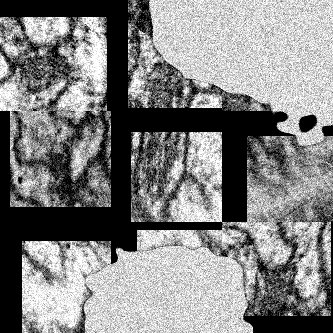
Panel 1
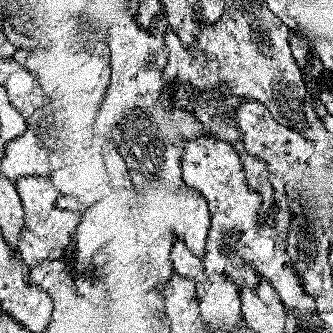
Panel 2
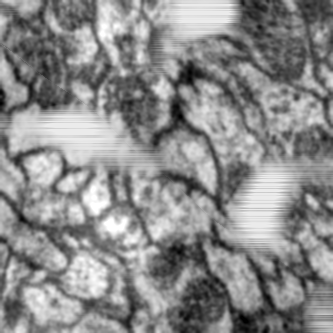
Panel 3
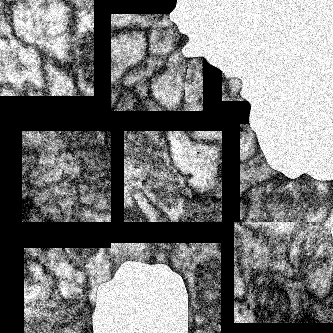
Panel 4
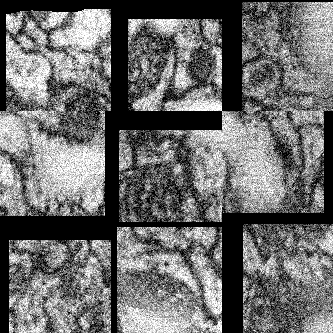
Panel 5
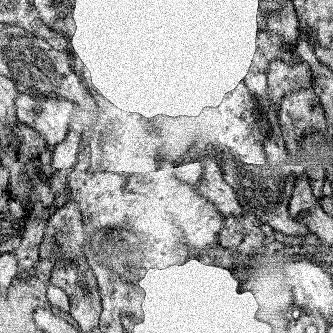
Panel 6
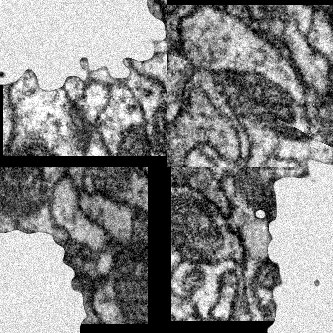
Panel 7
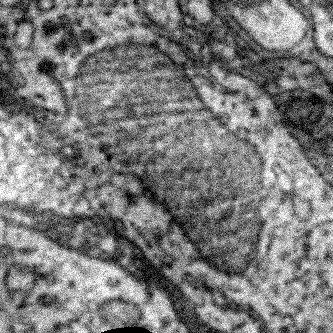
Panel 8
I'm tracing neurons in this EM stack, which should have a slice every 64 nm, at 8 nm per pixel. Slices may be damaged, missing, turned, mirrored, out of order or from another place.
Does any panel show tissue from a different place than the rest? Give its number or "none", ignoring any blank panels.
8

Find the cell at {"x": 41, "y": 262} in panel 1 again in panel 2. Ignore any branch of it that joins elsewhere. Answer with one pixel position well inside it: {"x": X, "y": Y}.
{"x": 35, "y": 312}

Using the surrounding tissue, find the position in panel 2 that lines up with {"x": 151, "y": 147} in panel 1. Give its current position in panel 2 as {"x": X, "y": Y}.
{"x": 138, "y": 175}

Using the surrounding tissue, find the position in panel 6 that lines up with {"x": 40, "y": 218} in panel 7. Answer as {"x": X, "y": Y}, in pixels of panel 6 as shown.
{"x": 277, "y": 207}

